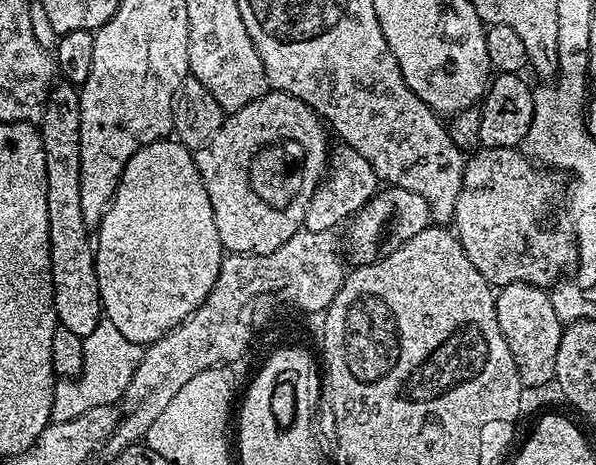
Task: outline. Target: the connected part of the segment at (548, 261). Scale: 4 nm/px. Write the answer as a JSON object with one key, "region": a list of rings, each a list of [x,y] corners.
{"region":[[[488,146],[476,149],[466,159],[463,183],[455,205],[453,230],[465,256],[473,260],[473,268],[477,268],[492,287],[502,288],[514,282],[524,282],[550,288],[578,262],[579,245],[569,209],[569,194],[565,182],[558,177],[562,178],[554,169],[540,168],[519,148]]]}

